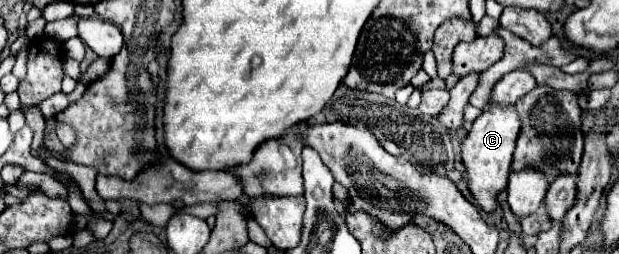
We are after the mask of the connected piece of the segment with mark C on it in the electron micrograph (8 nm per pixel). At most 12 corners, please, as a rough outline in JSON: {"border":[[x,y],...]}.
{"border":[[491,104],[463,140],[467,184],[485,212],[507,186],[521,120]]}

